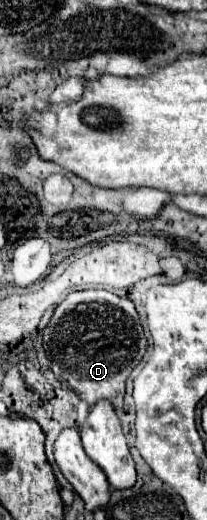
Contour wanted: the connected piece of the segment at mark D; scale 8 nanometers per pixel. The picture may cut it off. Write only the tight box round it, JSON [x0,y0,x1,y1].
[42,290,148,408]

